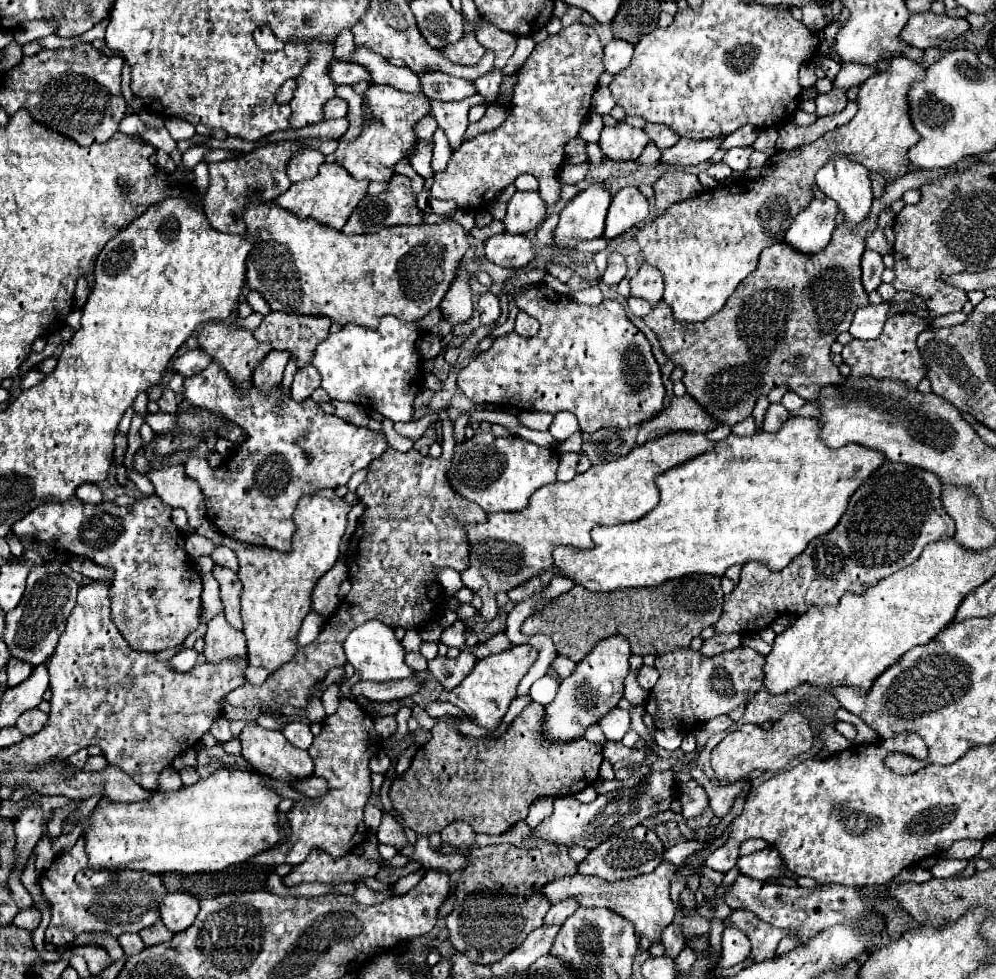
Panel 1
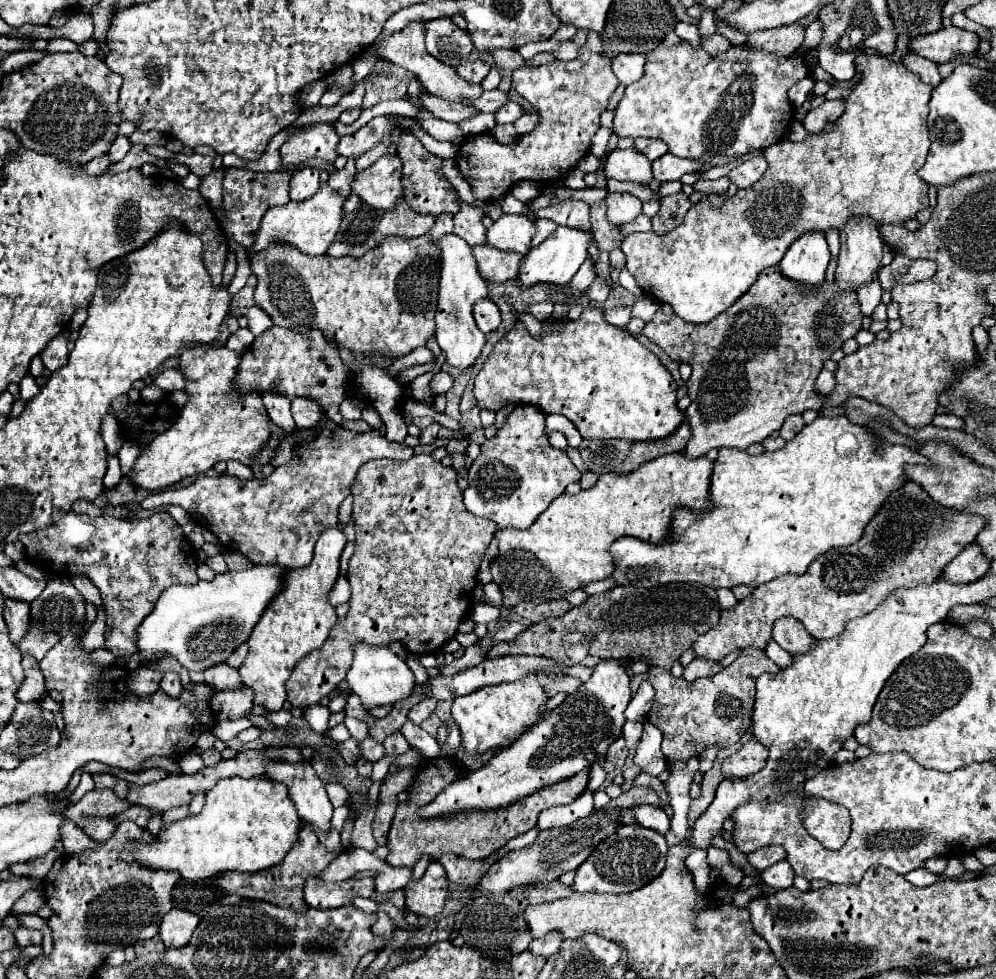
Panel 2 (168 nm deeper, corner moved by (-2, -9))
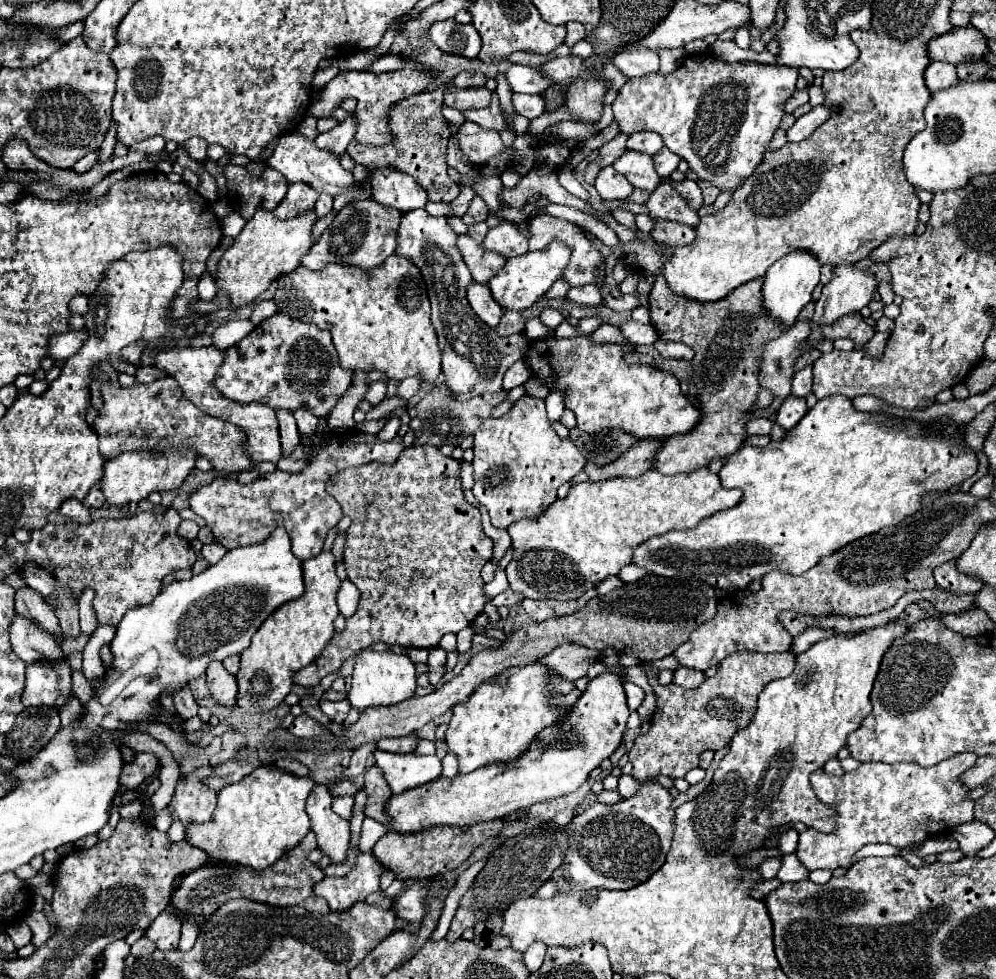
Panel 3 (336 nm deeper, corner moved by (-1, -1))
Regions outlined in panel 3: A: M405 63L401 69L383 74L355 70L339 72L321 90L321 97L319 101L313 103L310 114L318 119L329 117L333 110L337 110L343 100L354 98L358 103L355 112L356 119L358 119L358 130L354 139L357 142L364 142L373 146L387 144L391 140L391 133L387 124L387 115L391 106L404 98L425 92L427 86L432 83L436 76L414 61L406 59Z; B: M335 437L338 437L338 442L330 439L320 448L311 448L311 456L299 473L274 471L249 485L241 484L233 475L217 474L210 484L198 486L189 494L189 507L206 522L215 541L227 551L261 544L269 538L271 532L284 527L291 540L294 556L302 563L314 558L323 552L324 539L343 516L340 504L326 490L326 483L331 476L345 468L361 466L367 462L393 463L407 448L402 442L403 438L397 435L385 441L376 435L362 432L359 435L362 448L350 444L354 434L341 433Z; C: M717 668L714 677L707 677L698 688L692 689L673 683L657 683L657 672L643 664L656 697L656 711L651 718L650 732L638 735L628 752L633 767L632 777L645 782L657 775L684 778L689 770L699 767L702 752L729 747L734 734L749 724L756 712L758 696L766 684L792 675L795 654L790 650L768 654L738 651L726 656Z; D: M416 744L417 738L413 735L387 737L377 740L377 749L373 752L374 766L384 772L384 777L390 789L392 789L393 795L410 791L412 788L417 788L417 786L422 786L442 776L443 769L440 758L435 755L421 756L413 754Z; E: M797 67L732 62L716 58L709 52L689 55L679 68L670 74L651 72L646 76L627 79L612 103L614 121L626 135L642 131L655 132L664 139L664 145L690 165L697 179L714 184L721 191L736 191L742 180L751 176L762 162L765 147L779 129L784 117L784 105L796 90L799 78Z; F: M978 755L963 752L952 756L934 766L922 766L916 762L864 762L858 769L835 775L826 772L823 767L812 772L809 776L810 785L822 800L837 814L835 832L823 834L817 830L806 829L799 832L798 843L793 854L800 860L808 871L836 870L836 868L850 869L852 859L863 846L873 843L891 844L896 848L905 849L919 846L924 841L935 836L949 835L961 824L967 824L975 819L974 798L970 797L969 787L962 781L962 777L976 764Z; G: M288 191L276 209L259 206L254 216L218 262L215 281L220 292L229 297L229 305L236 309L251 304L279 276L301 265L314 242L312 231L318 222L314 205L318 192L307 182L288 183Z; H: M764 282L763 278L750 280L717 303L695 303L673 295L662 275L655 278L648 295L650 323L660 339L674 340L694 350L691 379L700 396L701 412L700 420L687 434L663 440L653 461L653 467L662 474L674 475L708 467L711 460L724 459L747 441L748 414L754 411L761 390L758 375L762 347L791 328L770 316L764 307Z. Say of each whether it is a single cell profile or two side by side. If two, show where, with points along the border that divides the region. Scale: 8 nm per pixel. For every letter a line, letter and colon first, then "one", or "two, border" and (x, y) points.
A: one
B: one
C: one
D: two, border (377, 749), (394, 753), (412, 753)
E: one
F: one
G: two, border (275, 209), (275, 213), (280, 218), (290, 217), (308, 208), (313, 209)
H: one

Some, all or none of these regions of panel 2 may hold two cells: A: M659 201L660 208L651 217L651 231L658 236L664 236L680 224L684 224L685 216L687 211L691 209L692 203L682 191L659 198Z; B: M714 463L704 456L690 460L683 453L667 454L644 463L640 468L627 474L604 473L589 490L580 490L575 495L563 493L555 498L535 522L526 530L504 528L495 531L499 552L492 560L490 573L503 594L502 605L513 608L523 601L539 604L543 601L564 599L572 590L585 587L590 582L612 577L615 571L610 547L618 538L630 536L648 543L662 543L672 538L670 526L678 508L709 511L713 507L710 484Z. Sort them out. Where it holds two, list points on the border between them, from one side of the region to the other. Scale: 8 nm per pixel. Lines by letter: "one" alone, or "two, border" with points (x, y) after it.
A: one
B: one

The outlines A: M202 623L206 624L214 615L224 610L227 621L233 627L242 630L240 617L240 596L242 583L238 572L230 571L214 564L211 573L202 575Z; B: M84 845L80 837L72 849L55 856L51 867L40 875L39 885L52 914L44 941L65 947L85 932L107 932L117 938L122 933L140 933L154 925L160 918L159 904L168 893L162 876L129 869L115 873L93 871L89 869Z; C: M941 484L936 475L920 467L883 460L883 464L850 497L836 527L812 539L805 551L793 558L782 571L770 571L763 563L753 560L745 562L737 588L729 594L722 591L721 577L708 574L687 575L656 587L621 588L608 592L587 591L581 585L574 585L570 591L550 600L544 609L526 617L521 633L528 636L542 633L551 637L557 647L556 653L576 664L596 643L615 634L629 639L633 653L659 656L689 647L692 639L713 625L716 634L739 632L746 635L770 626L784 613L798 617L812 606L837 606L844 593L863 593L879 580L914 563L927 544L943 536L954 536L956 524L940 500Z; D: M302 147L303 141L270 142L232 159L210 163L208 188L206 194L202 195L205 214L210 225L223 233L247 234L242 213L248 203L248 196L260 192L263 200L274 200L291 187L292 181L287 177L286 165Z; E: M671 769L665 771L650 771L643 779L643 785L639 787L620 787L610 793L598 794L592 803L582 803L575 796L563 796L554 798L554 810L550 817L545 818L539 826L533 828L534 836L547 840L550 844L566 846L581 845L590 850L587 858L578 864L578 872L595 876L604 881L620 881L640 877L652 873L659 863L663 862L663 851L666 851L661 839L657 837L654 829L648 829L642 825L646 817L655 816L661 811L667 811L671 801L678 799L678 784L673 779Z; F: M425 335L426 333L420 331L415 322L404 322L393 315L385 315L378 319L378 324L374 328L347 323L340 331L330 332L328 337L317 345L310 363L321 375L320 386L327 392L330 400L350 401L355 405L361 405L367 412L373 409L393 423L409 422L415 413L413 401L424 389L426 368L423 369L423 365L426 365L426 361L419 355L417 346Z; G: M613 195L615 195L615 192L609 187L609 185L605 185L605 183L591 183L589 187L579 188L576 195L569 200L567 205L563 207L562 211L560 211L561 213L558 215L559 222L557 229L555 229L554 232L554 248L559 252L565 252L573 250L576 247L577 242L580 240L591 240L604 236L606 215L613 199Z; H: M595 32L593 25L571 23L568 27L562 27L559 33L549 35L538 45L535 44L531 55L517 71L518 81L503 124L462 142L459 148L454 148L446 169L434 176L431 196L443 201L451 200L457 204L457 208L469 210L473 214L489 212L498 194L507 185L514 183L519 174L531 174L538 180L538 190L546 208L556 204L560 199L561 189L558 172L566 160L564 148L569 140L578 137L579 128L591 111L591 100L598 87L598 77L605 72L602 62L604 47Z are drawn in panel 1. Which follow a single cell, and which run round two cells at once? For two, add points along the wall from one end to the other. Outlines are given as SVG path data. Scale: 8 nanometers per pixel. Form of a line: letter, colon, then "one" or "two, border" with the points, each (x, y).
A: two, border (211, 573), (218, 584), (219, 597), (224, 609)
B: one
C: two, border (724, 594), (721, 611), (714, 624)
D: one
E: two, border (640, 824), (609, 836), (590, 850)
F: one
G: one
H: one

